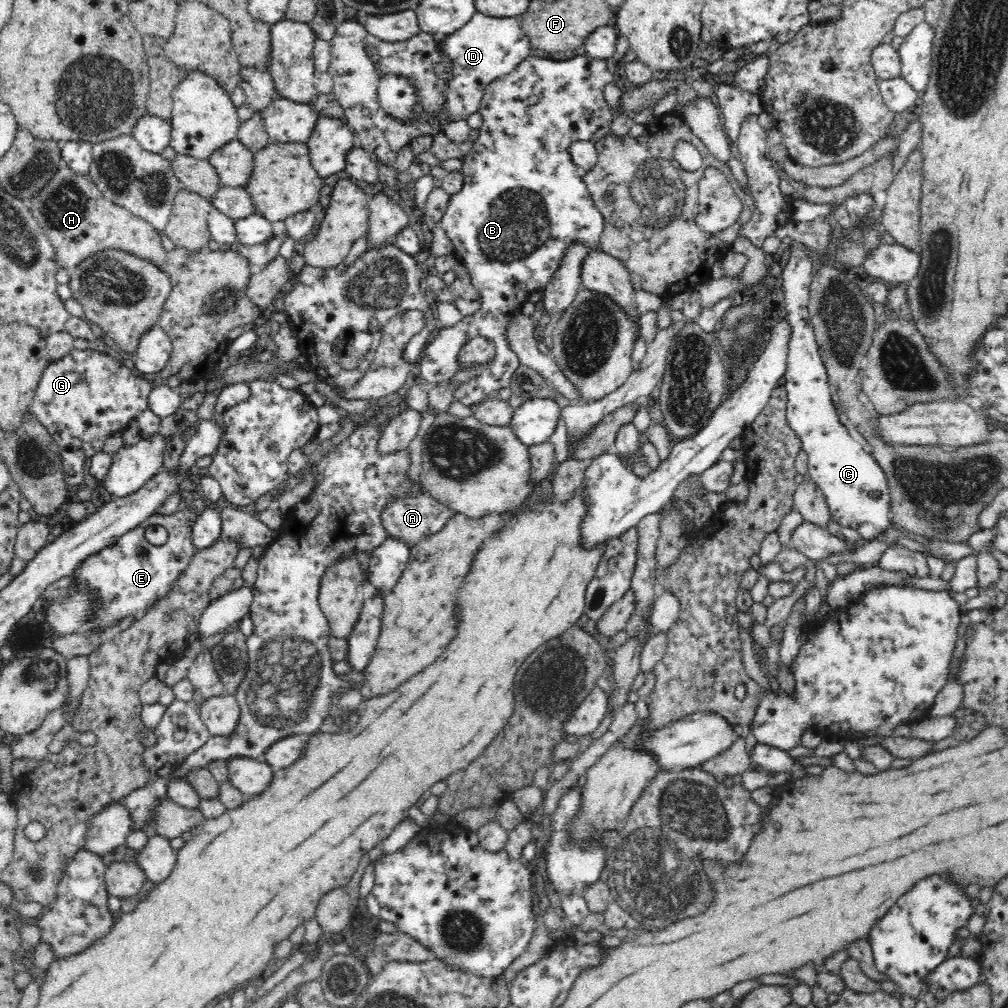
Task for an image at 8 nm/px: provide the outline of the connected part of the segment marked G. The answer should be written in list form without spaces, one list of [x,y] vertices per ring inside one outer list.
[[[89,347],[86,350],[72,349],[62,358],[52,360],[42,371],[28,412],[36,416],[52,435],[61,455],[65,481],[69,486],[74,486],[74,484],[83,482],[82,463],[84,458],[90,459],[91,456],[100,453],[104,440],[108,436],[117,430],[123,430],[129,420],[136,418],[140,411],[149,407],[149,394],[154,388],[161,384],[177,390],[177,387],[184,382],[186,380],[172,374],[165,379],[138,376],[128,366],[108,355],[106,351],[100,352]]]

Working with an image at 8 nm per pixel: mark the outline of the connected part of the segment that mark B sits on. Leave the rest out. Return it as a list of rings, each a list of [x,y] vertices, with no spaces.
[[[536,52],[528,55],[518,67],[510,72],[507,76],[497,79],[492,82],[484,92],[483,100],[480,102],[479,113],[482,116],[482,127],[479,129],[478,139],[473,142],[472,151],[462,159],[461,171],[464,175],[464,184],[460,189],[460,192],[450,195],[448,208],[444,212],[444,216],[441,220],[441,227],[445,230],[446,236],[452,243],[452,255],[466,267],[471,278],[471,283],[474,288],[478,289],[481,294],[480,300],[482,301],[482,307],[472,315],[467,315],[460,320],[456,325],[452,327],[439,328],[438,332],[431,338],[423,355],[419,358],[419,374],[426,382],[434,384],[444,384],[449,379],[453,378],[460,370],[460,352],[466,347],[472,338],[485,338],[494,344],[494,357],[492,357],[486,364],[485,368],[478,374],[477,377],[471,379],[466,384],[462,384],[459,388],[456,388],[454,392],[455,400],[462,402],[466,406],[473,406],[480,401],[483,401],[490,396],[493,396],[499,388],[509,386],[512,380],[514,371],[518,368],[519,360],[512,350],[508,349],[508,342],[503,335],[503,328],[507,327],[508,321],[512,316],[520,314],[520,307],[523,302],[528,300],[530,295],[537,289],[545,287],[552,276],[560,270],[562,266],[562,260],[564,260],[564,254],[572,246],[572,244],[583,244],[592,249],[599,245],[600,235],[604,228],[604,218],[600,215],[598,209],[594,205],[590,193],[586,188],[586,184],[582,179],[582,171],[572,161],[571,156],[568,153],[568,148],[572,146],[572,142],[576,140],[586,140],[589,142],[596,142],[600,140],[602,136],[606,136],[611,132],[612,121],[615,120],[616,114],[611,112],[608,102],[605,100],[604,90],[609,83],[615,81],[615,64],[613,58],[606,60],[598,60],[591,56],[578,53],[578,58],[570,58],[570,60],[556,60],[553,58],[536,58]]]

